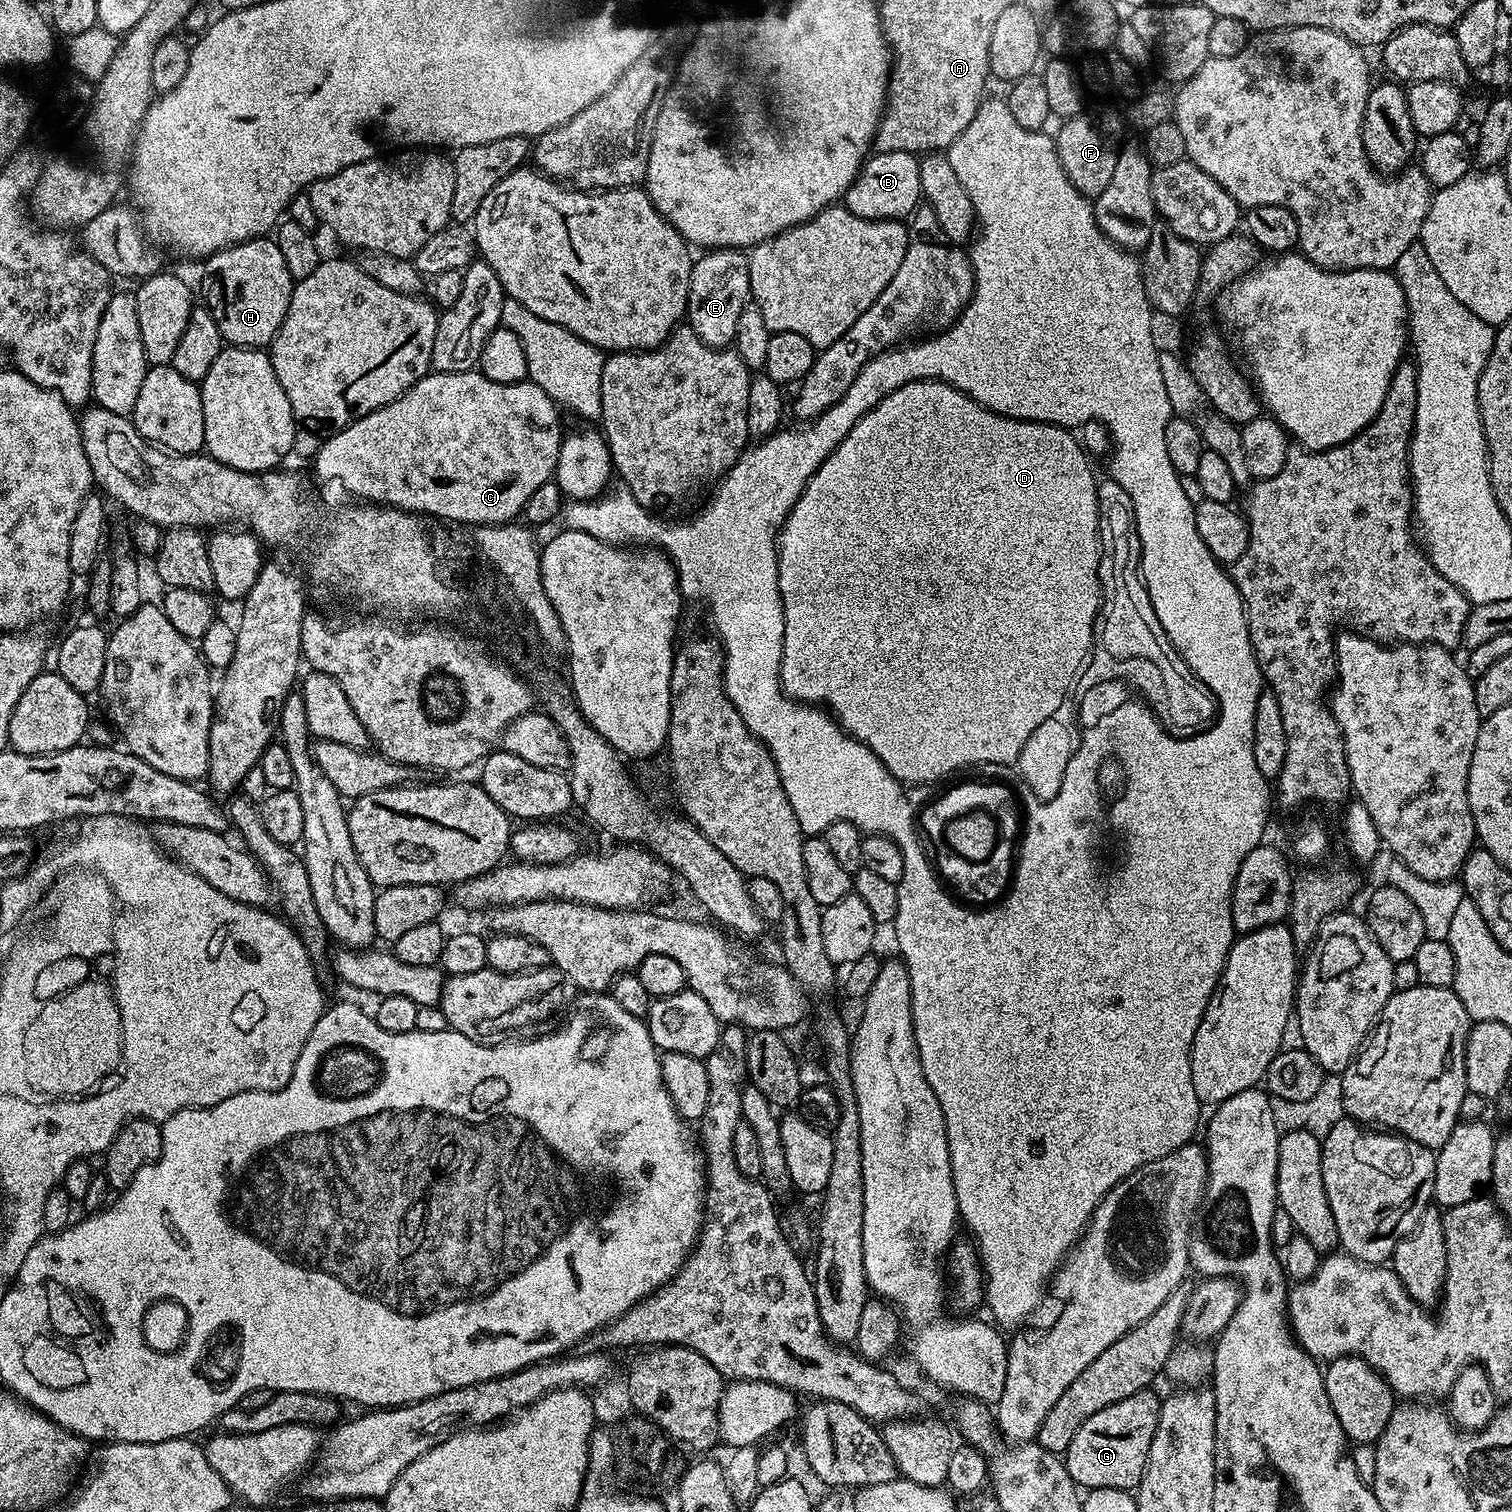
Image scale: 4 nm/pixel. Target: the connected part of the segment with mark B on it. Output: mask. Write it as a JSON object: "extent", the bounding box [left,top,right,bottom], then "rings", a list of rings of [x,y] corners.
{"extent":[843,152,921,220],"rings":[[[876,152],[869,155],[864,167],[844,191],[843,207],[849,208],[858,218],[867,220],[904,220],[921,207],[919,159],[911,152]]]}

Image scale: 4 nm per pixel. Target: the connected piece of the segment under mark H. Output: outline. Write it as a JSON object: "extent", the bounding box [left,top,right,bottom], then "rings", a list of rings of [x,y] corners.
{"extent":[203,239,294,349],"rings":[[[275,239],[244,240],[233,248],[220,249],[203,264],[203,303],[212,311],[225,341],[238,348],[263,349],[271,345],[286,318],[294,283]]]}

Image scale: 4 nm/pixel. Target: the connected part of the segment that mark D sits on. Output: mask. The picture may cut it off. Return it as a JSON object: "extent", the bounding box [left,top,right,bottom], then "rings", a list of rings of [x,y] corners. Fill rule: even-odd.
{"extent":[776,380,1100,786],"rings":[[[915,380],[906,386],[898,386],[894,394],[886,394],[886,398],[882,398],[882,402],[874,406],[874,410],[870,410],[865,416],[858,418],[858,422],[854,422],[854,430],[850,430],[850,434],[842,438],[842,442],[833,450],[830,458],[826,458],[826,462],[818,466],[818,470],[802,490],[798,502],[794,502],[790,514],[784,520],[783,528],[780,529],[776,561],[778,588],[784,607],[780,687],[784,689],[785,696],[801,704],[823,706],[827,709],[849,736],[867,746],[883,762],[886,770],[890,770],[892,777],[905,786],[928,784],[931,780],[940,780],[948,775],[951,777],[973,766],[1015,765],[1022,752],[1024,737],[1028,736],[1028,732],[1034,732],[1036,727],[1040,726],[1040,720],[1048,716],[1056,705],[1060,705],[1060,698],[1068,686],[1068,681],[1076,672],[1076,665],[1080,664],[1081,657],[1084,657],[1085,649],[1088,649],[1092,616],[1096,611],[1097,583],[1100,580],[1100,515],[1096,493],[1098,476],[1092,473],[1091,462],[1093,463],[1084,445],[1069,429],[1058,424],[1039,424],[1037,420],[1015,420],[1013,416],[992,412],[989,408],[983,408],[973,396],[941,380]]]}

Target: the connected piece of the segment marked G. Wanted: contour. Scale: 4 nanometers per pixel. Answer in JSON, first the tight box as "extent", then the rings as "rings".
{"extent":[1062,1390,1162,1490],"rings":[[[1152,1390],[1130,1394],[1122,1402],[1098,1410],[1091,1418],[1086,1418],[1074,1434],[1068,1451],[1062,1459],[1068,1468],[1070,1478],[1081,1489],[1089,1488],[1126,1488],[1135,1490],[1140,1486],[1140,1479],[1146,1470],[1150,1458],[1150,1442],[1154,1442],[1154,1430],[1158,1430],[1158,1418],[1162,1400]]]}

